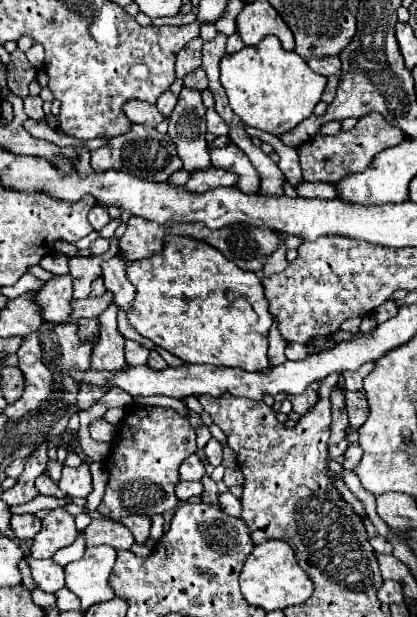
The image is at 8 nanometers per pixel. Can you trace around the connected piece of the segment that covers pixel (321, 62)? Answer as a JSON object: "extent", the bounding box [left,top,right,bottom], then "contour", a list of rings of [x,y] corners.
{"extent":[306,57,342,77],"contour":[[[324,57],[324,59],[308,59],[306,61],[310,65],[312,71],[324,75],[324,77],[340,77],[342,75],[342,67],[340,67],[340,59],[338,57]]]}

